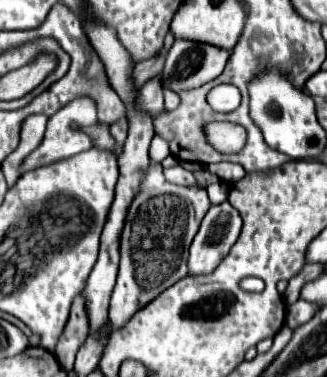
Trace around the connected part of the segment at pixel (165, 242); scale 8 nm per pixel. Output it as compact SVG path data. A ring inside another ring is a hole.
M151 163L143 171L139 191L127 209L125 225L119 235L119 255L123 255L123 261L127 263L119 263L117 285L111 293L109 319L113 331L125 327L139 309L149 305L189 273L189 245L209 207L211 203L203 187L181 187L169 183L163 177L163 167L159 163Z

